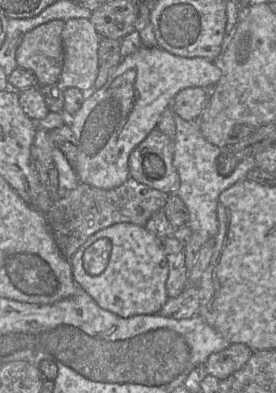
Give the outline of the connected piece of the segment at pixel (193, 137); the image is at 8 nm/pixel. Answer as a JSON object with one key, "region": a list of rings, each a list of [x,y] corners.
{"region":[[[173,112],[173,116],[176,124],[176,134],[173,140],[173,166],[176,169],[179,179],[180,179],[180,187],[177,191],[177,195],[186,205],[189,211],[189,219],[187,224],[190,229],[198,233],[202,238],[202,246],[214,239],[215,245],[215,237],[218,233],[219,222],[217,216],[217,204],[219,195],[231,187],[235,183],[246,179],[247,173],[257,167],[254,157],[248,157],[242,160],[234,169],[234,171],[229,176],[221,176],[217,171],[217,159],[221,153],[221,149],[211,143],[209,143],[201,134],[197,122],[188,122],[183,120],[180,116]]]}

